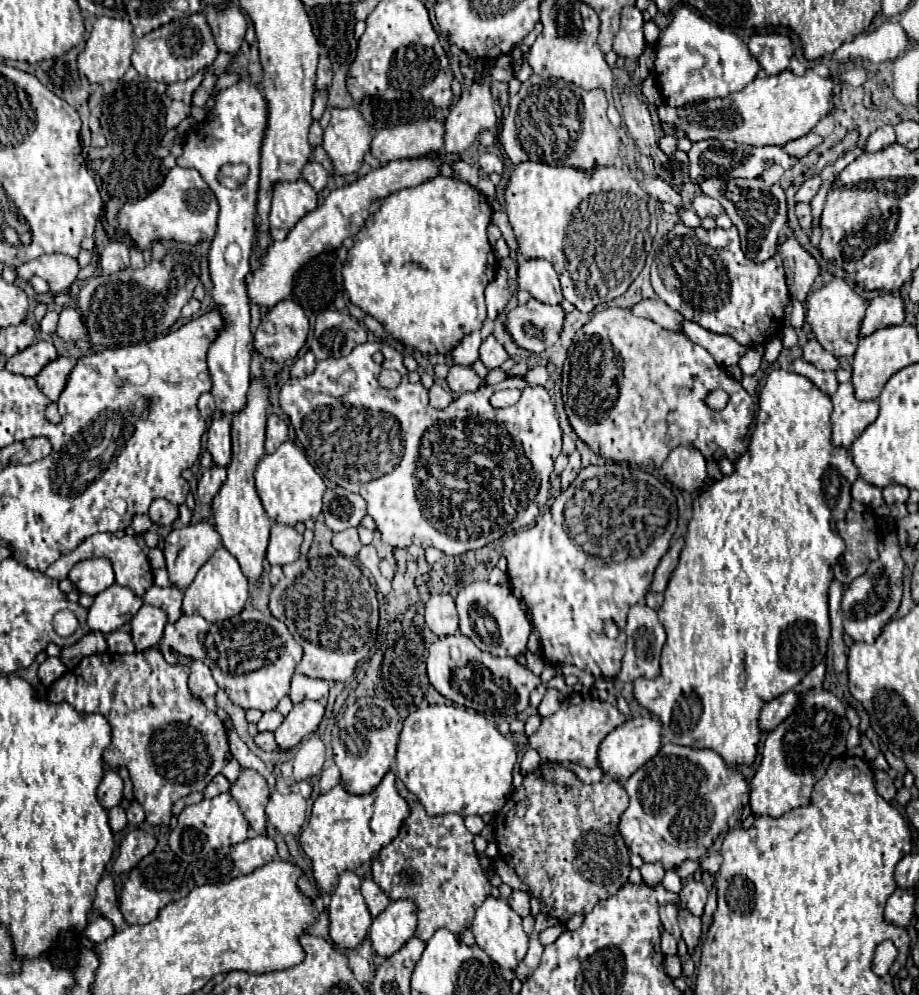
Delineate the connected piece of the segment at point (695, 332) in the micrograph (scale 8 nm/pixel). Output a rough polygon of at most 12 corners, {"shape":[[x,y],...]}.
{"shape":[[696,322],[682,330],[692,342],[706,348],[716,364],[738,364],[748,348],[732,336],[714,334]]}

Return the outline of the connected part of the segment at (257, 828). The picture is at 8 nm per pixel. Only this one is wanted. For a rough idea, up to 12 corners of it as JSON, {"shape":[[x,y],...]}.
{"shape":[[242,768],[230,794],[256,834],[266,834],[270,788],[258,772]]}

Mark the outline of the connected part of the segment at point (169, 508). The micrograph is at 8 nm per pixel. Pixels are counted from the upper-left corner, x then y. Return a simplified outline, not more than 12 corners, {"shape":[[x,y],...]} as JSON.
{"shape":[[154,500],[148,512],[158,526],[170,526],[178,518],[178,506]]}

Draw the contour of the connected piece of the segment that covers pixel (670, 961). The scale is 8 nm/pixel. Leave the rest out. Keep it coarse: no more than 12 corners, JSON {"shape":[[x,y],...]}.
{"shape":[[666,956],[664,968],[670,978],[682,974],[678,956]]}

